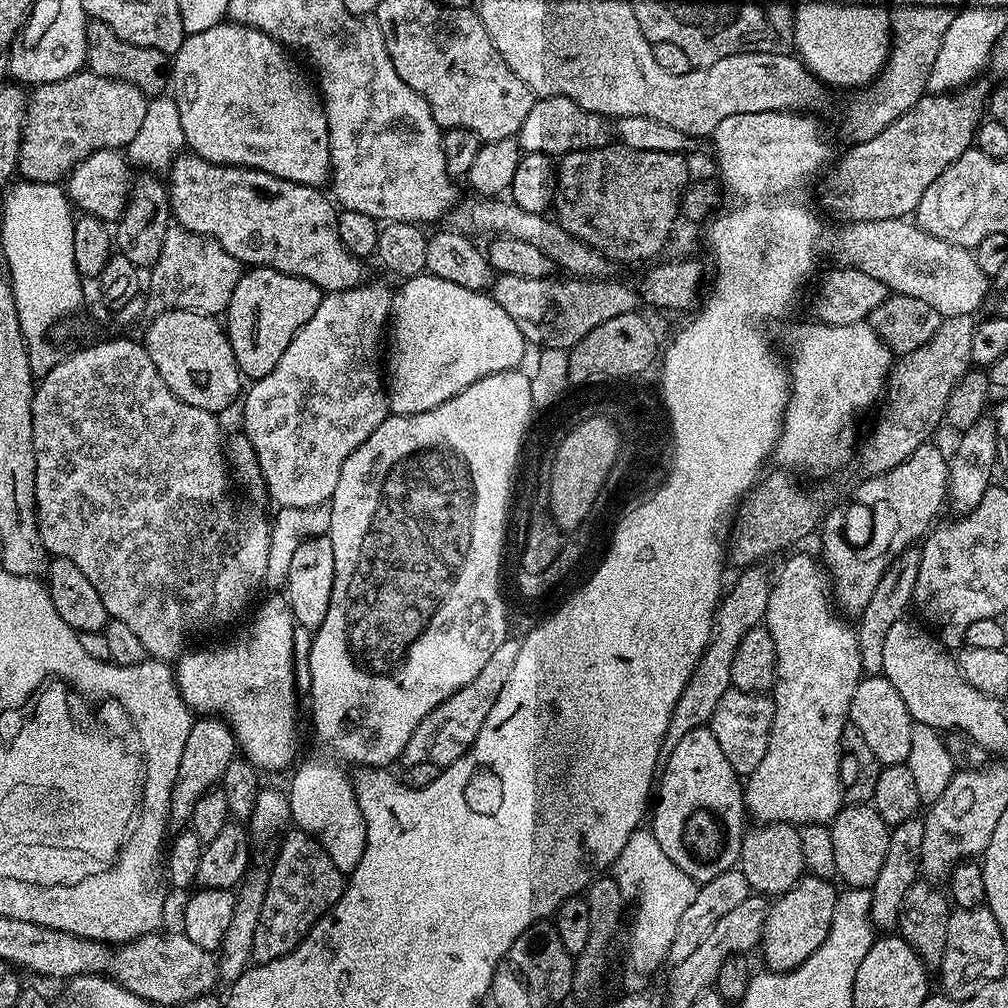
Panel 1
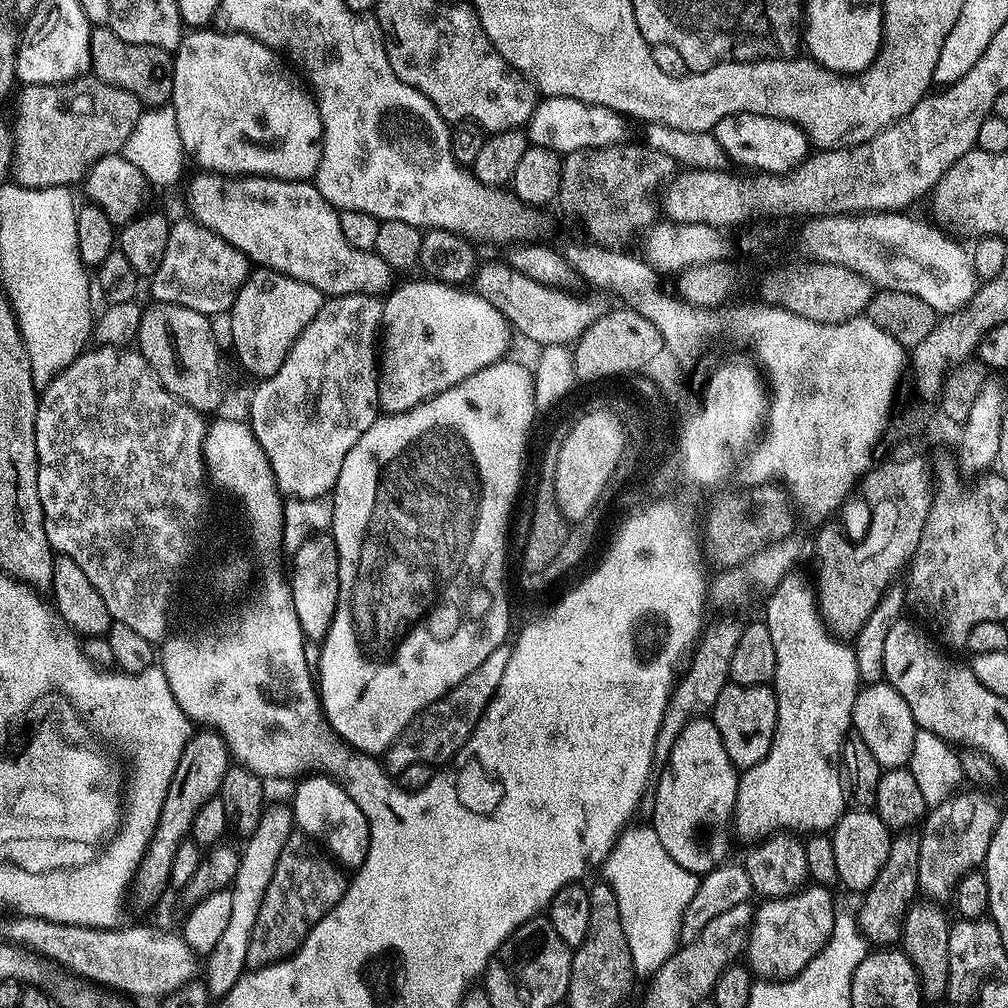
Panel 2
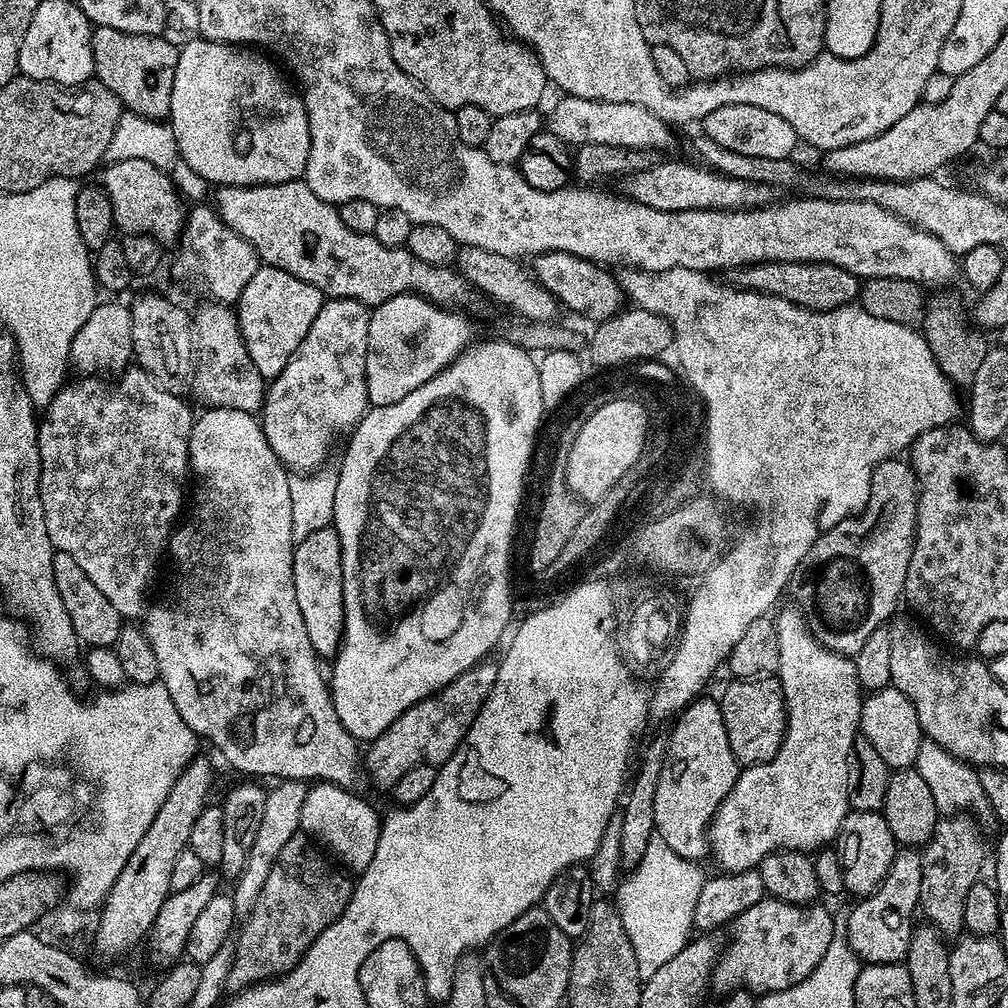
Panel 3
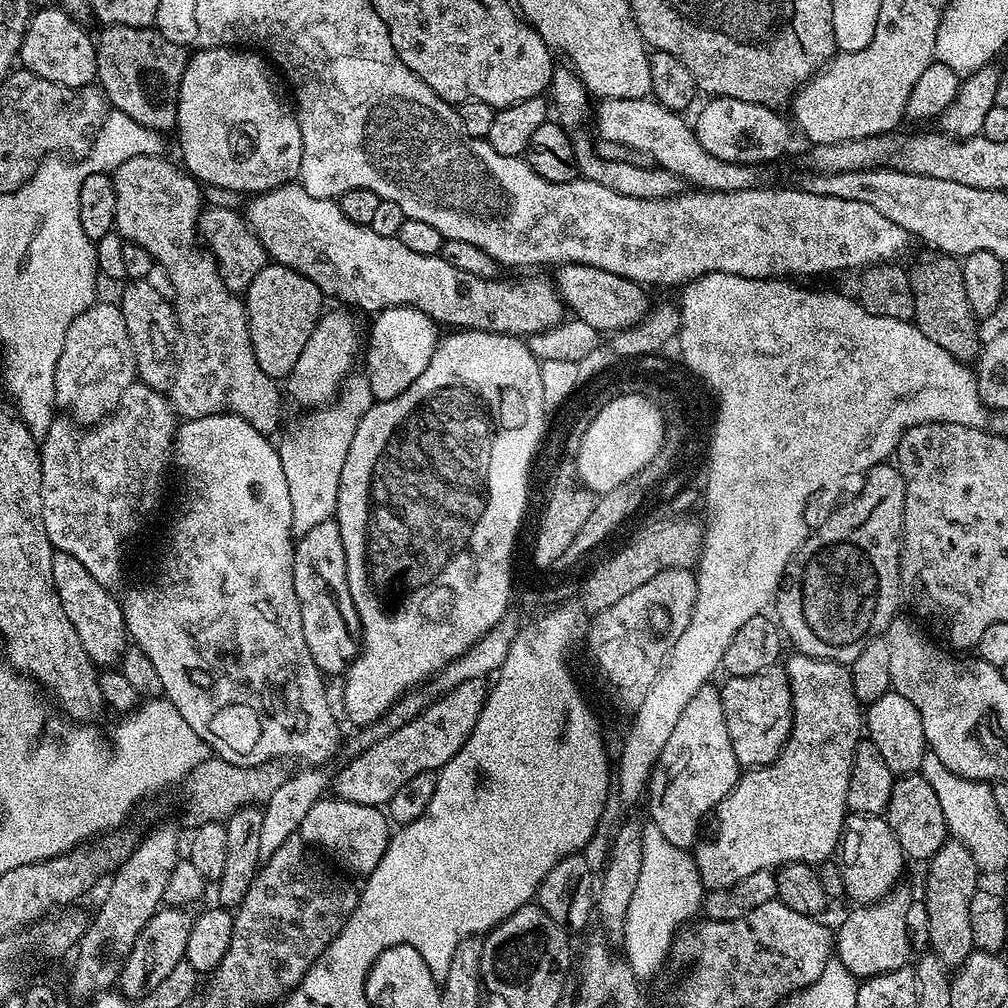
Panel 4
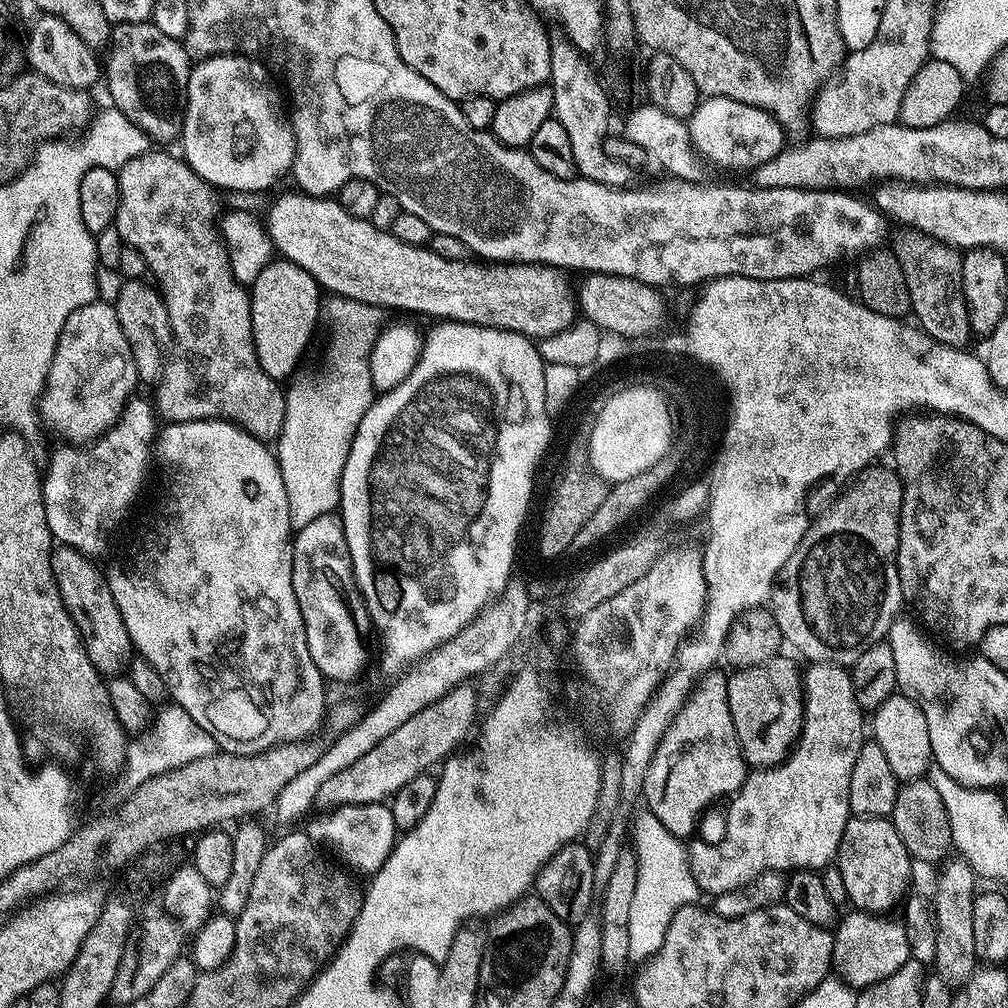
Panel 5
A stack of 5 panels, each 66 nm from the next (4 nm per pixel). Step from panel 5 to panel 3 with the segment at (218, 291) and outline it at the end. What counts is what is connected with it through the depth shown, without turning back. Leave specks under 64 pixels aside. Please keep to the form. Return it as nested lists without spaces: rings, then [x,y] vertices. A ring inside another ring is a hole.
[[[142,158],[114,160],[107,166],[108,169],[103,169],[102,186],[110,194],[110,206],[114,206],[117,229],[124,234],[153,236],[164,246],[175,245],[184,230],[186,207],[180,201],[180,192],[168,177],[169,173]],[[207,303],[194,312],[192,327],[199,351],[201,348],[208,355],[208,372],[197,371],[191,377],[190,392],[208,408],[233,408],[245,414],[259,413],[264,406],[266,381],[250,359],[250,350],[246,350],[235,311],[227,304]]]

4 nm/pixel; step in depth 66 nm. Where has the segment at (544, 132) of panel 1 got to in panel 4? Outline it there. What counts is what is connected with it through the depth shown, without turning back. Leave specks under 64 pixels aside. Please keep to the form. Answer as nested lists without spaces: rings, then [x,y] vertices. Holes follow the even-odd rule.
[[[644,97],[642,99],[610,99],[606,98],[603,99],[599,104],[601,104],[596,112],[594,112],[594,120],[596,116],[596,126],[598,128],[597,135],[606,141],[612,141],[612,142],[622,142],[623,145],[628,145],[632,149],[638,149],[642,150],[644,153],[646,153],[649,156],[649,159],[653,160],[653,163],[655,165],[658,165],[659,167],[662,167],[664,169],[670,170],[671,173],[674,173],[676,176],[680,177],[683,181],[688,181],[694,183],[691,185],[694,185],[695,187],[701,188],[703,191],[712,191],[712,192],[741,192],[741,190],[750,190],[754,189],[756,187],[759,187],[759,184],[761,183],[761,180],[757,174],[759,172],[753,165],[748,164],[740,164],[740,163],[728,163],[725,160],[718,159],[714,155],[710,154],[709,151],[706,151],[706,149],[702,146],[700,142],[697,140],[697,136],[695,133],[695,129],[688,123],[686,124],[684,118],[679,113],[672,112],[668,108],[661,106],[661,104],[657,103],[655,99]]]

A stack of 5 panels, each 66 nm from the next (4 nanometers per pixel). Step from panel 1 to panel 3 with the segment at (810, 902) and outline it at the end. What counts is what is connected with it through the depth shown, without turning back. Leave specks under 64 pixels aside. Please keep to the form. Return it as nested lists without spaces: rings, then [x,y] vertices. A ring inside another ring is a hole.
[[[765,898],[754,906],[750,906],[750,910],[736,917],[730,925],[732,941],[729,944],[727,941],[726,947],[721,951],[720,958],[716,962],[716,969],[712,971],[711,991],[727,994],[743,990],[753,994],[767,994],[786,990],[806,979],[814,970],[814,966],[822,962],[826,950],[830,950],[830,942],[837,935],[836,924],[832,921],[831,914],[822,905],[823,903],[820,902],[787,904],[781,900]]]

